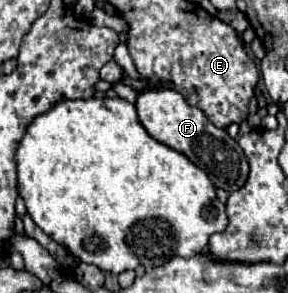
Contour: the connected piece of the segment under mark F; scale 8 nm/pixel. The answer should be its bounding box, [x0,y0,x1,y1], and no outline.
[135,88,249,192]

